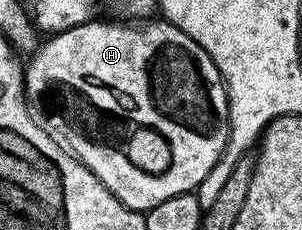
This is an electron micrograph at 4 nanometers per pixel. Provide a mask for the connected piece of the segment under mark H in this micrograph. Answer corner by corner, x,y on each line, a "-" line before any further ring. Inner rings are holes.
93,18
87,24
79,24
70,30
57,32
51,38
45,39
48,41
45,44
43,41
37,47
34,55
29,59
33,60
27,61
24,70
24,96
28,99
29,108
35,110
36,119
41,122
47,121
47,110
38,108
40,100
56,95
56,100
60,103
60,112
65,120
63,143
70,146
72,155
100,179
102,186
106,186
110,194
119,198
127,208
142,213
148,213
159,203
166,202
167,199
174,198
176,195
191,193
199,188
202,178
206,178
206,174
214,170
228,141
228,91
218,66
214,66
210,54
206,54
206,50
202,50
202,46
198,46
194,38
182,34
182,30
178,30
173,24
159,23
148,24
145,28
131,28
128,24
103,24
99,18

